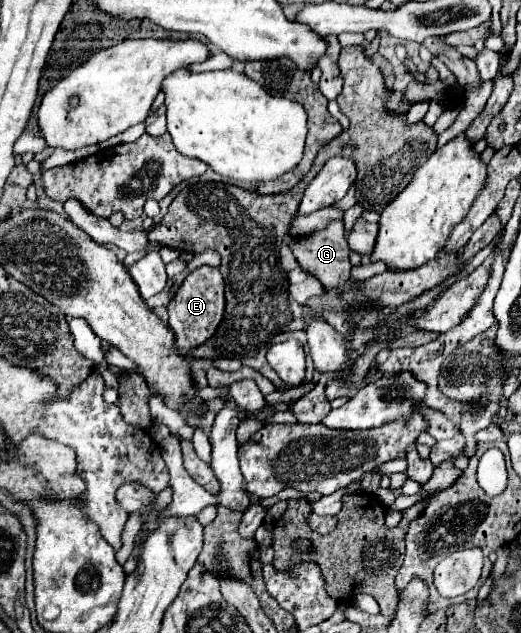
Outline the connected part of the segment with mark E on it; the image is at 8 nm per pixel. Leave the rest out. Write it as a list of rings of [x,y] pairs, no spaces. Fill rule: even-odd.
[[[198,267],[192,271],[182,285],[178,287],[176,295],[168,303],[168,327],[174,333],[176,347],[180,351],[190,351],[210,339],[216,327],[222,321],[224,313],[224,279],[216,267]]]

